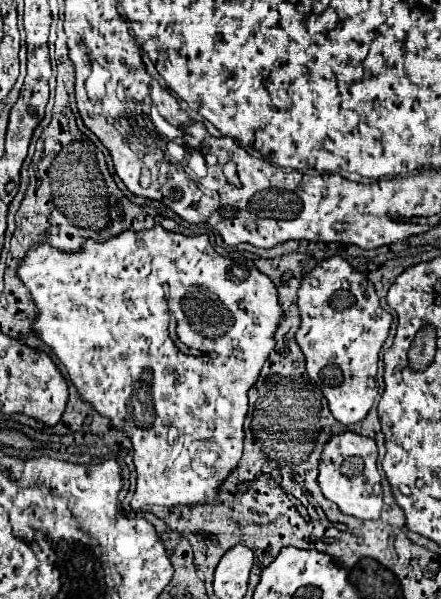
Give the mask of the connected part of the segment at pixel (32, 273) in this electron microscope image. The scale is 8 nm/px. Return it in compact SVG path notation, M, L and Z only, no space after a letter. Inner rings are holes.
M161 225L151 227L149 231L123 231L105 243L97 243L93 239L85 239L81 251L67 253L51 247L49 243L39 243L25 253L25 257L17 265L17 277L29 289L31 299L37 307L37 315L33 321L33 333L47 343L59 361L67 367L71 383L79 391L81 399L89 403L99 415L107 417L111 427L123 431L133 445L133 463L137 469L137 489L131 499L133 509L141 509L143 505L163 505L163 507L193 507L193 505L209 505L217 501L219 487L225 483L229 473L237 467L243 453L243 421L249 409L249 389L257 383L257 375L265 365L265 359L275 349L275 331L285 317L277 299L277 287L267 279L251 261L243 259L227 259L215 253L207 235L185 237L181 233L173 233L163 229ZM205 393L207 403L197 403L197 395Z

